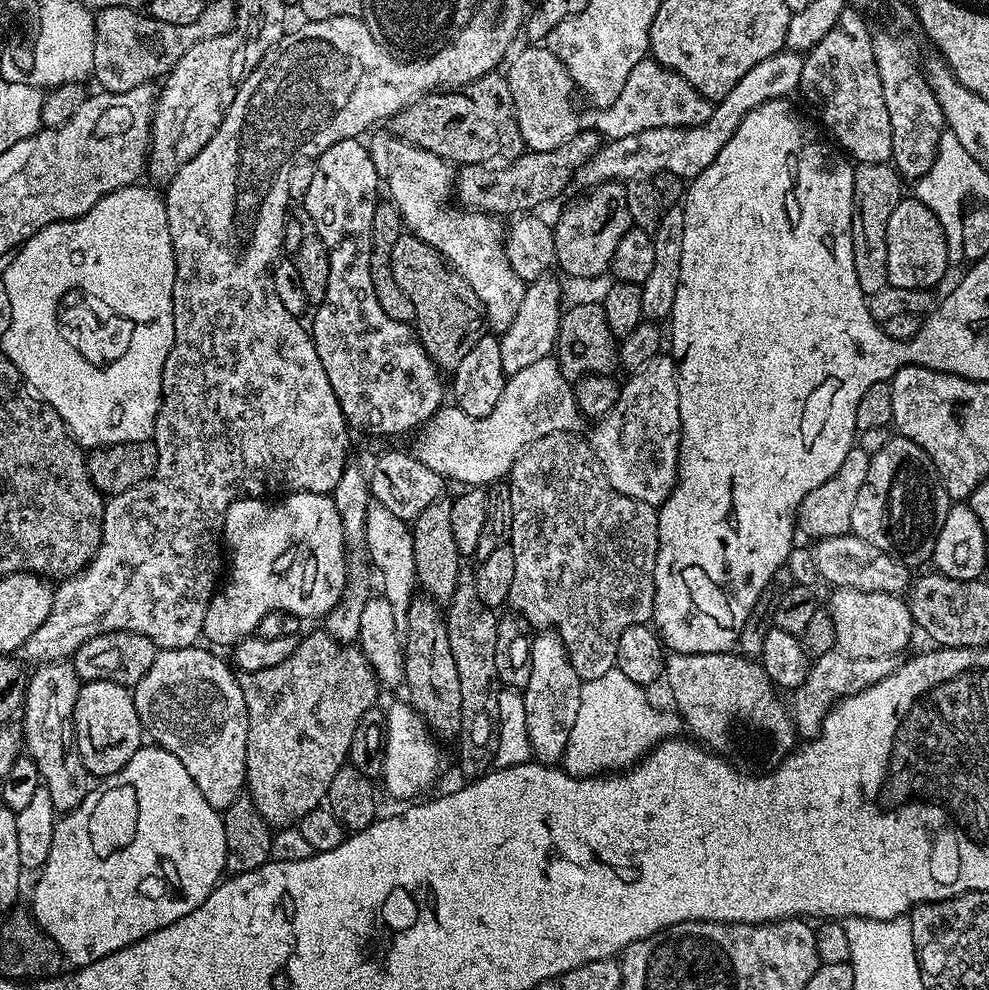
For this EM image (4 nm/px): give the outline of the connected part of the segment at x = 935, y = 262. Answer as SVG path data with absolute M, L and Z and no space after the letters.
M901 198L898 206L894 206L894 214L890 214L890 222L886 222L886 270L888 283L894 287L935 289L935 284L948 272L949 237L945 228L940 225L936 215L915 198Z

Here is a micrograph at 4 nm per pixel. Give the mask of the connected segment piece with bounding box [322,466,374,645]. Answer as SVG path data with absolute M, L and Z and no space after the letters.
M345 467L342 478L338 482L336 489L331 492L331 498L338 506L338 514L342 518L344 527L344 539L349 545L352 544L356 549L347 553L348 573L346 582L340 590L340 601L336 603L330 611L322 618L323 631L328 632L335 640L342 644L355 645L360 638L362 630L362 610L366 610L366 602L371 600L374 595L372 589L372 578L374 572L370 567L369 556L365 551L364 528L367 520L367 510L370 505L370 480L360 468Z

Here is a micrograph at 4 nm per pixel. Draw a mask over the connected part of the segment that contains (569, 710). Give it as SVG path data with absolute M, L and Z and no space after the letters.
M552 630L541 631L537 636L540 637L531 641L530 682L526 682L522 689L526 730L529 732L531 755L539 763L552 766L563 761L566 742L570 742L570 730L574 730L574 718L578 718L582 681L566 654L562 638Z

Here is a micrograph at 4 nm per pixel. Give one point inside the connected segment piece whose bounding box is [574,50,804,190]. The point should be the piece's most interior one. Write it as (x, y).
(684, 151)

